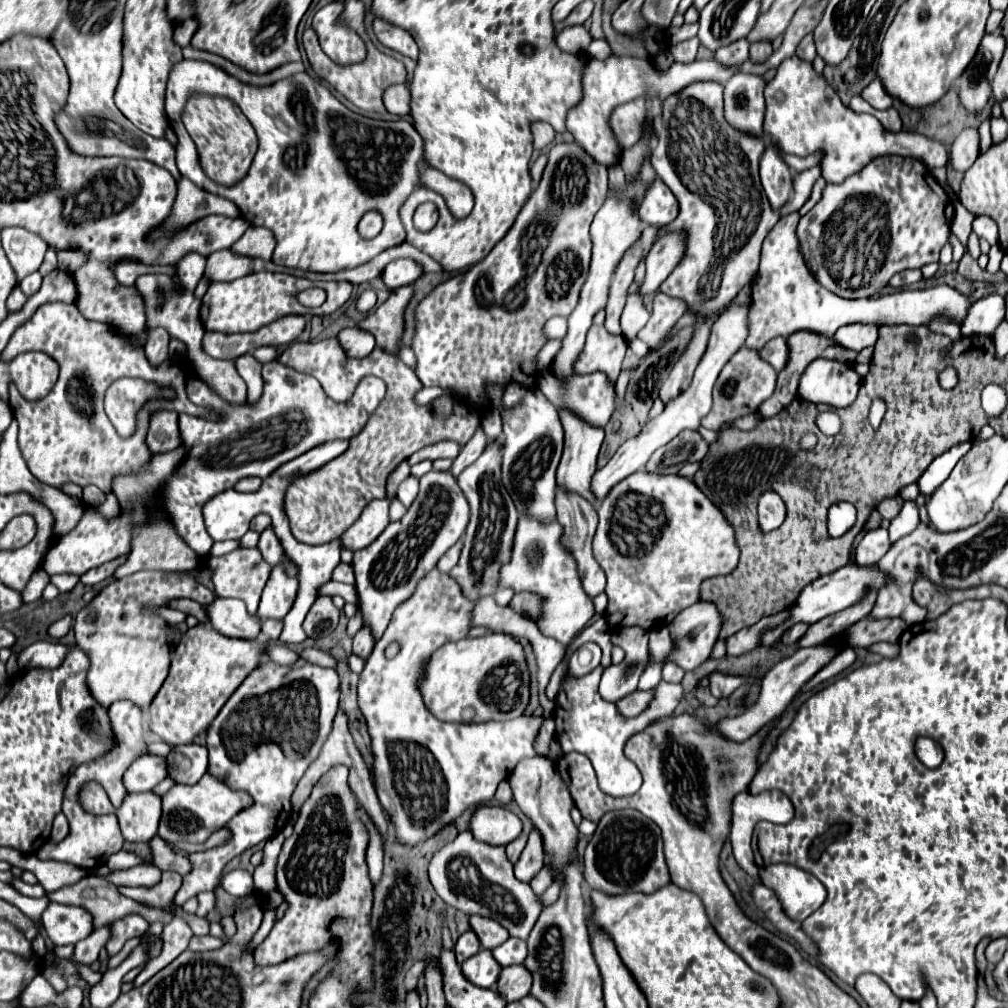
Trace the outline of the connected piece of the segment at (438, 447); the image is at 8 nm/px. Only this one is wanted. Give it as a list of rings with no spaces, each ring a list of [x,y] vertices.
[[[440,441],[436,445],[430,445],[430,447],[424,447],[424,449],[416,451],[414,455],[410,455],[408,461],[410,461],[410,465],[414,465],[414,463],[418,463],[422,459],[430,459],[430,461],[434,461],[436,457],[438,459],[440,457],[454,459],[458,453],[460,453],[460,445],[458,443],[454,443],[454,441]]]

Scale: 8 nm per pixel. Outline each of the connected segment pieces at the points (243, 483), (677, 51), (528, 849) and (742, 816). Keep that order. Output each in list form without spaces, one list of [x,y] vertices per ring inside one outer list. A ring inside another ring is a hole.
[[[246,477],[246,479],[240,479],[234,485],[234,489],[242,491],[242,493],[252,493],[252,491],[256,491],[260,487],[260,483],[262,483],[262,479],[258,479],[258,477]]]
[[[694,37],[694,39],[688,39],[688,41],[682,41],[678,45],[672,45],[672,55],[676,61],[680,63],[692,63],[696,59],[696,51],[700,47],[700,41]]]
[[[532,829],[530,835],[528,835],[528,843],[526,843],[520,859],[514,865],[514,875],[522,883],[530,883],[532,877],[536,877],[536,873],[542,867],[544,867],[544,841],[540,837],[540,831]]]
[[[778,790],[772,793],[760,793],[760,795],[750,795],[748,791],[738,793],[734,797],[732,803],[732,831],[730,831],[730,841],[734,847],[734,857],[738,861],[738,865],[758,883],[760,881],[760,869],[754,863],[754,855],[752,855],[752,847],[750,847],[750,839],[752,839],[752,829],[754,825],[764,819],[764,821],[772,821],[772,823],[788,823],[794,817],[794,807],[786,795]]]

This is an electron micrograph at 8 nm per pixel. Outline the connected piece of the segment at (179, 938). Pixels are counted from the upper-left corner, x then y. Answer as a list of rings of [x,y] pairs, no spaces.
[[[174,917],[172,923],[168,923],[168,925],[164,927],[164,931],[162,931],[164,947],[162,947],[160,957],[152,959],[152,963],[148,963],[148,965],[142,969],[142,973],[134,979],[134,987],[144,985],[154,973],[158,973],[158,971],[160,971],[162,967],[166,967],[170,961],[174,961],[174,959],[180,955],[180,951],[186,951],[188,941],[190,941],[192,935],[194,935],[194,933],[192,933],[190,927],[186,925],[186,921]]]

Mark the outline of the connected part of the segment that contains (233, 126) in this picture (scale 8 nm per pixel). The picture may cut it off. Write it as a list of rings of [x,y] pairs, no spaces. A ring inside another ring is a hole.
[[[212,96],[192,97],[185,106],[182,121],[196,143],[200,165],[210,179],[214,179],[220,185],[234,185],[246,175],[256,155],[258,141],[252,125],[238,111],[238,107],[230,103],[230,99]]]

